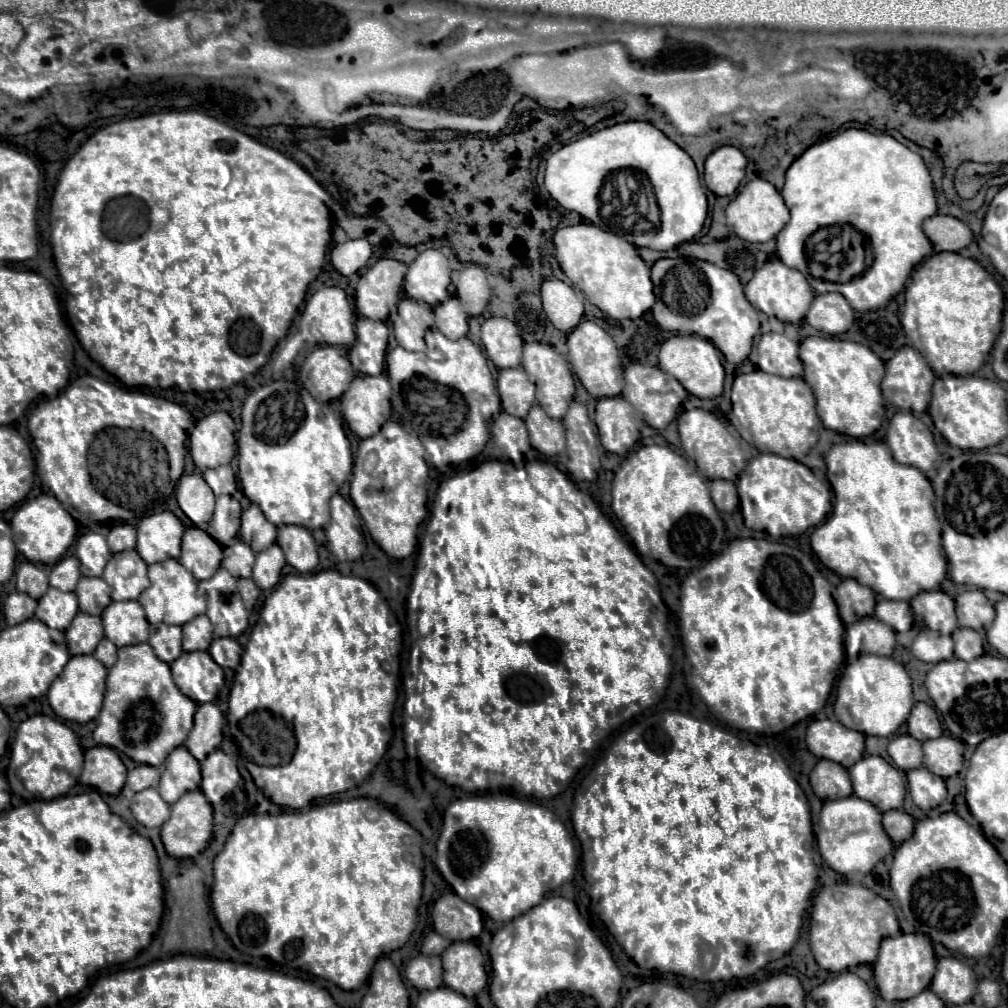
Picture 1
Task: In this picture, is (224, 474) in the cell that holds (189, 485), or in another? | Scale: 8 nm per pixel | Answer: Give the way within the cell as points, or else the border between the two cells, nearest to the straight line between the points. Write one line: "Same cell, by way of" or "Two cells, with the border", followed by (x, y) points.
Two cells, with the border (198, 472), (202, 474), (205, 482), (210, 486), (211, 491), (214, 492), (215, 511)

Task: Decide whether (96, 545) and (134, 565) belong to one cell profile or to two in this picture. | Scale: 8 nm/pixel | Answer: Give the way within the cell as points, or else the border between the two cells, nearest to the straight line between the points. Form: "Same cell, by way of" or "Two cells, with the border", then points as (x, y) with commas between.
Two cells, with the border (102, 577), (102, 574), (104, 573), (104, 568), (106, 567), (106, 564), (108, 564), (108, 562), (111, 560), (113, 553)

